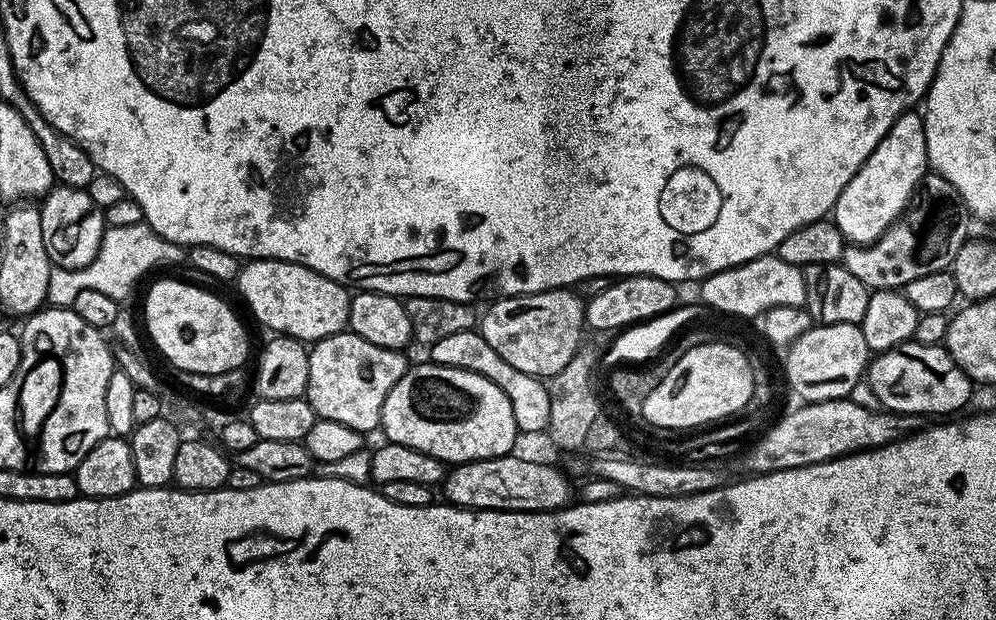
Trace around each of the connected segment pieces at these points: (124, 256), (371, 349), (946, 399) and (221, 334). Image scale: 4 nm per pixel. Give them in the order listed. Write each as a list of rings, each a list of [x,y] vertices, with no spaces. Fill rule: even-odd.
[[[145,223],[138,226],[108,228],[94,262],[90,262],[85,268],[62,268],[50,274],[47,303],[52,306],[71,306],[74,298],[78,298],[82,290],[98,290],[101,294],[110,294],[110,298],[123,301],[124,295],[151,268],[160,268],[163,264],[183,265],[185,260],[186,252],[181,245],[164,240]]]
[[[345,330],[315,341],[308,354],[308,390],[306,399],[321,420],[342,422],[354,430],[371,434],[380,428],[382,406],[390,390],[403,378],[410,361],[403,351],[374,346]]]
[[[909,342],[900,344],[896,348],[891,348],[879,353],[869,363],[866,369],[866,381],[877,395],[881,409],[889,412],[903,412],[905,416],[936,416],[932,418],[944,418],[949,414],[956,414],[960,407],[972,396],[974,382],[964,371],[954,362],[954,358],[947,348],[940,344],[918,344]]]
[[[160,280],[144,300],[144,320],[148,323],[148,336],[156,348],[172,363],[173,369],[194,370],[194,374],[222,374],[235,368],[244,368],[248,356],[248,336],[238,317],[224,300],[196,284],[183,284],[180,280]]]

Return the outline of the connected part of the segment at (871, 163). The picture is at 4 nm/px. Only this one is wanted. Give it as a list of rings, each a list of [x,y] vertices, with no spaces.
[[[916,110],[903,112],[894,126],[886,130],[882,142],[874,146],[870,158],[862,162],[862,166],[856,171],[854,178],[850,178],[838,198],[834,219],[838,230],[842,230],[845,241],[855,246],[872,244],[882,238],[888,227],[903,214],[928,171],[924,117]]]

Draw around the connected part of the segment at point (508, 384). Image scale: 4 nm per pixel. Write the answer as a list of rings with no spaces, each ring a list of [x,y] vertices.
[[[462,330],[462,334],[453,334],[447,338],[441,338],[438,342],[430,345],[431,363],[442,366],[443,368],[457,368],[466,370],[474,374],[482,374],[506,398],[510,398],[510,410],[514,410],[514,422],[516,423],[517,433],[524,432],[544,432],[550,422],[550,394],[548,393],[548,384],[541,377],[522,374],[522,370],[514,370],[506,358],[498,358],[494,354],[494,349],[490,347],[490,342],[480,336],[476,330]]]

